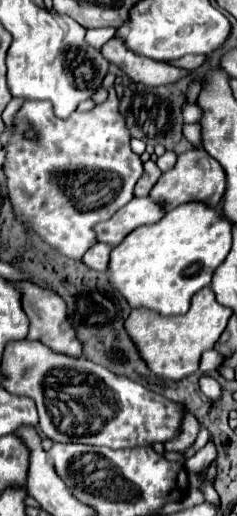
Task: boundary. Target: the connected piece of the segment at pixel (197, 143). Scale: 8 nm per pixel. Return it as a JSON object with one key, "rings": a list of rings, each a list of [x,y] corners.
{"rings":[[[184,124],[184,126],[182,126],[182,136],[184,136],[194,148],[200,148],[200,146],[202,146],[200,126],[198,126],[198,124]]]}

